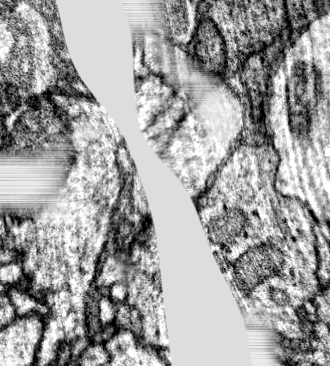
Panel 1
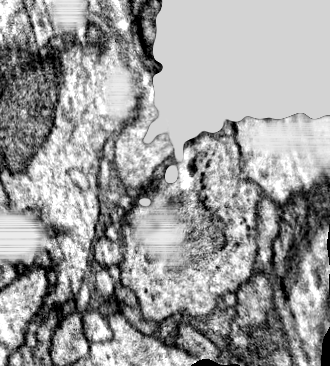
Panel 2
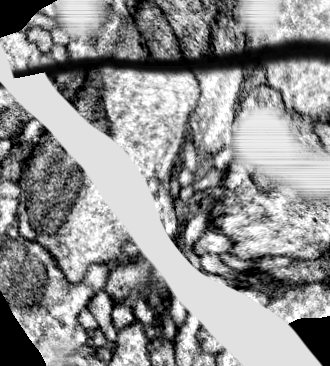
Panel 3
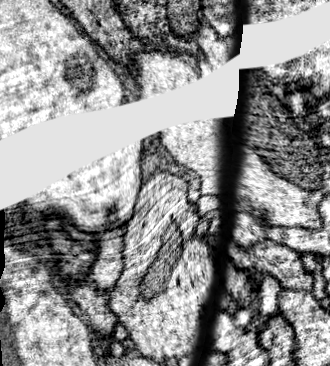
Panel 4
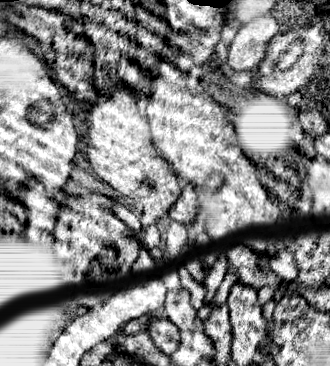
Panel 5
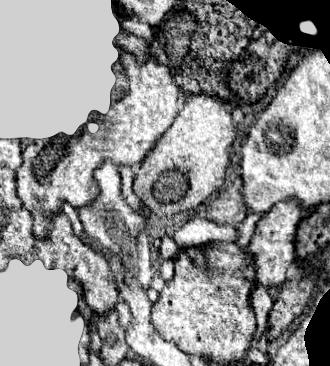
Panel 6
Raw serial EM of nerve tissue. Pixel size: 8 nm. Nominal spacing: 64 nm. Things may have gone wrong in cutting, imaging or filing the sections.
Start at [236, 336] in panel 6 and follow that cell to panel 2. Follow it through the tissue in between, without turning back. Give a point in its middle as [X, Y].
[186, 230]

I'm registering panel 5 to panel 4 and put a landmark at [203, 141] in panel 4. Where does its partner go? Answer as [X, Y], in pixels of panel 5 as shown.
[130, 162]

